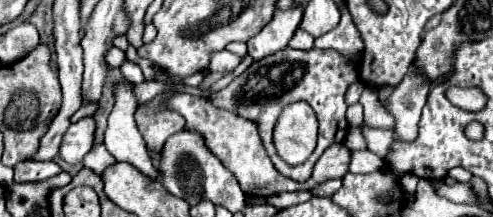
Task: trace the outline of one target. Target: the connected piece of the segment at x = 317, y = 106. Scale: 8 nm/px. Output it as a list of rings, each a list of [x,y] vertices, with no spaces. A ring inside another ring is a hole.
[[[286,47],[286,49],[282,49],[270,57],[254,61],[228,87],[224,87],[222,91],[216,91],[210,97],[210,101],[214,103],[214,107],[228,109],[228,111],[236,113],[238,117],[254,121],[258,125],[260,139],[262,139],[266,153],[272,159],[274,167],[282,175],[302,183],[312,175],[314,163],[320,159],[320,155],[326,151],[326,147],[330,147],[332,143],[344,143],[344,139],[346,139],[344,93],[346,93],[346,87],[354,81],[358,81],[356,67],[350,65],[338,51],[332,51],[332,49],[330,51],[322,51],[322,49],[296,51],[296,49]],[[298,99],[306,101],[318,117],[318,125],[320,125],[318,127],[318,145],[316,145],[316,153],[312,153],[306,163],[302,163],[298,167],[290,167],[276,155],[276,149],[272,145],[272,129],[274,129],[274,123],[276,123],[280,111]]]

